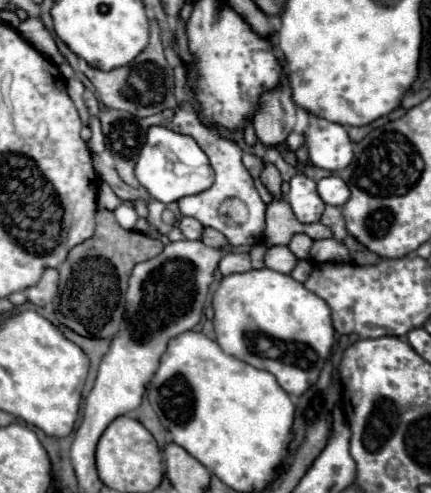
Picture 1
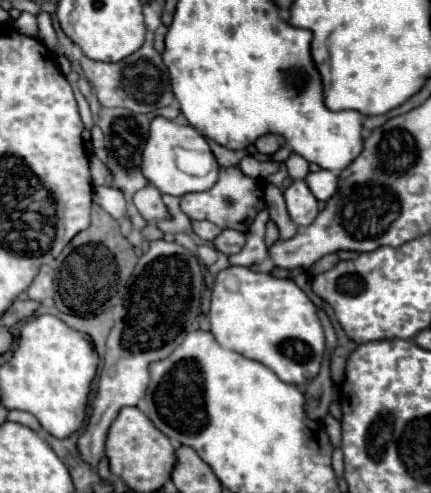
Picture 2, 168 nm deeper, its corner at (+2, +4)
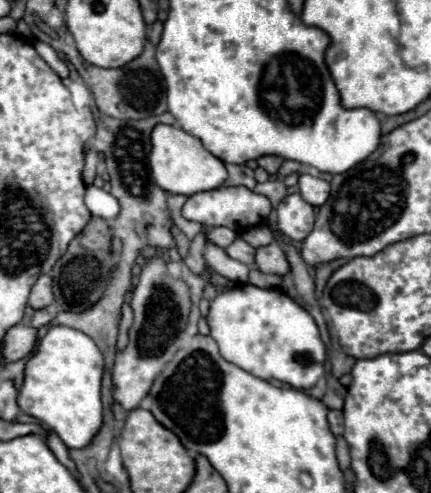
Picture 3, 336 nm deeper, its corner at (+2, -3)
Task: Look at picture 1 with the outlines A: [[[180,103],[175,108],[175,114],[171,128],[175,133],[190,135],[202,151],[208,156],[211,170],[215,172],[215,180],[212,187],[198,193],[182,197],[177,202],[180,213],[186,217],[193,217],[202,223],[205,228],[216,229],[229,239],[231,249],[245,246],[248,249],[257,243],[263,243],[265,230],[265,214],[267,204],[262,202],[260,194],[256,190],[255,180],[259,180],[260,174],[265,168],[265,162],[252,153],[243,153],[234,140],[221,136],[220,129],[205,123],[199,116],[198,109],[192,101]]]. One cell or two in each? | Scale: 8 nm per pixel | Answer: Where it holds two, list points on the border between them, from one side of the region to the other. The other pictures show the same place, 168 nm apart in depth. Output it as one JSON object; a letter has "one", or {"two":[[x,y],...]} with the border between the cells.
{"A":{"two":[[243,153],[241,156],[243,166],[254,180]]}}

